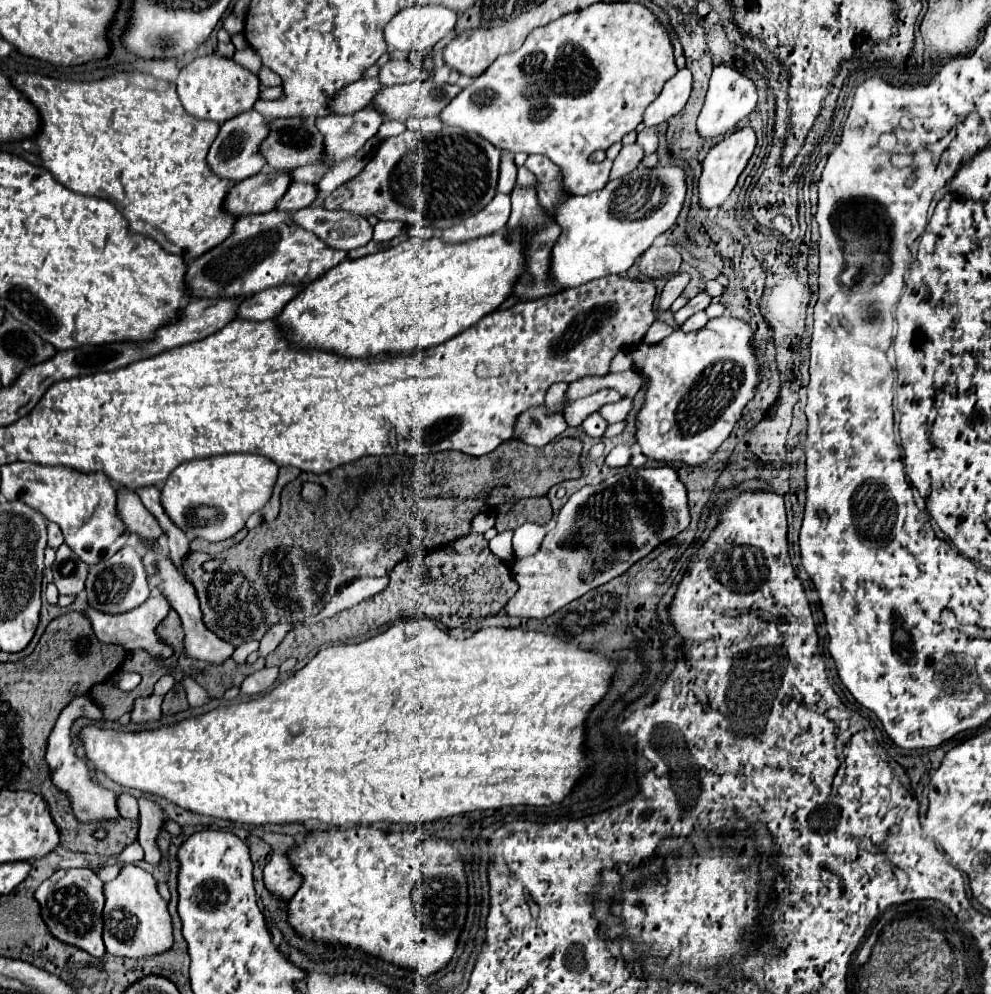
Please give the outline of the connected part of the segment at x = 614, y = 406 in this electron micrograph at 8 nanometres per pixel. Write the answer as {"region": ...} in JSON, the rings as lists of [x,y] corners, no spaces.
{"region":[[[621,399],[617,403],[609,403],[609,405],[601,407],[599,413],[605,415],[605,419],[609,419],[609,423],[617,423],[617,421],[627,419],[631,407],[633,407],[633,399]]]}

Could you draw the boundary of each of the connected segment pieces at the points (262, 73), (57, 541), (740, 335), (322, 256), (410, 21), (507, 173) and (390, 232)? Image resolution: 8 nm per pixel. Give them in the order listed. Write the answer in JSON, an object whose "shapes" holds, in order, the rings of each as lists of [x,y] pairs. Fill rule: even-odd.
{"shapes":[[[[265,65],[259,69],[257,77],[259,77],[263,87],[277,87],[277,85],[281,85],[281,77],[275,71],[271,71],[269,67],[265,67]]],[[[47,523],[47,533],[49,533],[49,547],[51,549],[59,549],[59,545],[63,545],[63,533],[55,523]]],[[[733,317],[711,319],[703,329],[693,333],[673,331],[657,345],[637,347],[633,351],[633,363],[645,381],[645,403],[637,415],[637,443],[647,459],[663,463],[689,463],[699,465],[707,461],[721,443],[729,437],[735,423],[743,417],[745,405],[753,399],[755,389],[761,383],[761,363],[753,349],[753,329]]],[[[291,183],[283,199],[277,203],[281,211],[269,211],[259,215],[243,215],[235,221],[235,231],[217,249],[207,251],[187,271],[187,283],[193,297],[249,297],[263,289],[277,285],[309,283],[331,267],[347,259],[345,251],[325,247],[317,235],[297,227],[291,219],[291,211],[313,205],[317,199],[317,185],[313,183]],[[231,291],[231,293],[223,293]]],[[[413,5],[399,11],[385,27],[389,49],[425,51],[453,31],[457,13],[445,5]]],[[[503,157],[501,159],[501,173],[499,173],[499,191],[501,193],[511,193],[515,187],[515,179],[517,179],[517,167],[513,163],[513,159]]],[[[379,221],[375,225],[373,241],[383,243],[383,241],[389,241],[393,237],[399,237],[401,233],[405,233],[405,225],[403,223],[397,223],[397,221]]]]}

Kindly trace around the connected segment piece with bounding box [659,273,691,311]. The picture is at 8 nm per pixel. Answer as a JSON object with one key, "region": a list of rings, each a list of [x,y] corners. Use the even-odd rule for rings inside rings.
{"region":[[[677,273],[675,277],[671,277],[661,293],[661,299],[659,299],[659,311],[667,311],[671,307],[671,303],[681,295],[683,291],[683,285],[689,283],[689,273]]]}

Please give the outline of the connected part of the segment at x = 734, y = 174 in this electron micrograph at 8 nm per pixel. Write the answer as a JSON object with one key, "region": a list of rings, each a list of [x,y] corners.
{"region":[[[741,127],[729,135],[725,135],[723,141],[719,141],[715,147],[711,147],[711,151],[707,153],[705,161],[703,161],[703,173],[699,179],[699,201],[703,209],[713,209],[723,205],[723,201],[729,197],[729,193],[733,191],[733,187],[737,185],[739,175],[743,173],[747,161],[753,155],[757,137],[753,127]]]}

